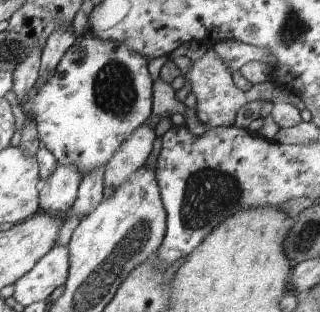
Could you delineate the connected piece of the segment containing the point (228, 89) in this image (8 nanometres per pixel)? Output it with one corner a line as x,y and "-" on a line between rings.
213,47
208,48
202,58
194,61
185,75
187,80
191,80
191,91
196,97
195,110
197,119
209,130
218,127
233,126
235,123
235,115
237,115
237,111
241,109
242,105
257,99
272,101
273,95
278,92
275,88
275,83
271,79
263,83
256,83
250,90
243,91
234,84
231,77
231,68
215,52

